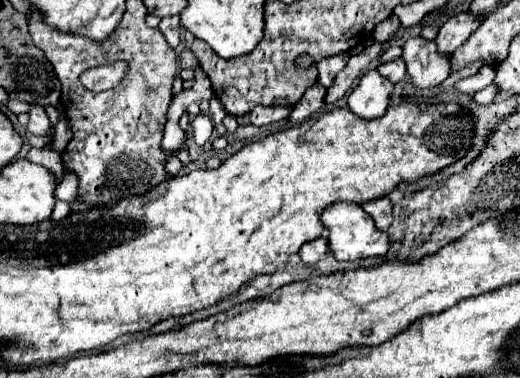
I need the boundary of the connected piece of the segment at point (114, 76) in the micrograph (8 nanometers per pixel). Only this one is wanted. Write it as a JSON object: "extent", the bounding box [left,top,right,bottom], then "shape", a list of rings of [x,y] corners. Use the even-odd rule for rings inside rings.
{"extent":[80,61,127,93],"shape":[[[123,61],[88,69],[80,76],[83,86],[95,93],[107,91],[113,85],[119,85],[127,73],[127,65]]]}

